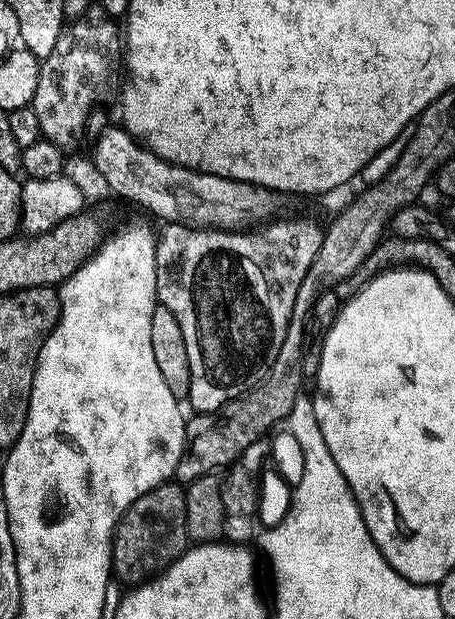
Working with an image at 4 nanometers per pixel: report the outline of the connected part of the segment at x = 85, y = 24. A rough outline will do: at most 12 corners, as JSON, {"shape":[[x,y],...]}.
{"shape":[[78,20],[41,61],[31,104],[61,148],[85,131],[122,54],[115,21]]}

